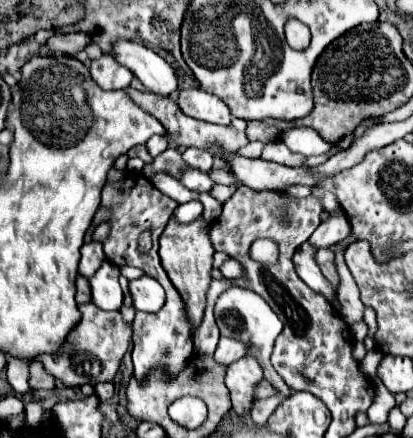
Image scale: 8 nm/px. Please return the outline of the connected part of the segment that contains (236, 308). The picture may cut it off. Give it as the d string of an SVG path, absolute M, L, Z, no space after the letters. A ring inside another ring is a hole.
M230 288L226 290L218 302L216 302L216 308L214 308L214 316L216 316L216 324L220 328L220 336L228 336L228 338L234 338L234 340L240 340L248 346L248 356L254 356L263 369L264 378L266 378L276 389L278 389L284 398L291 395L291 389L286 385L281 376L275 371L270 363L270 354L272 354L272 348L274 348L274 342L278 338L278 334L282 332L282 322L280 318L274 314L274 310L266 304L266 300L246 288ZM232 318L240 318L242 320L242 330L234 330L228 326L228 322Z

